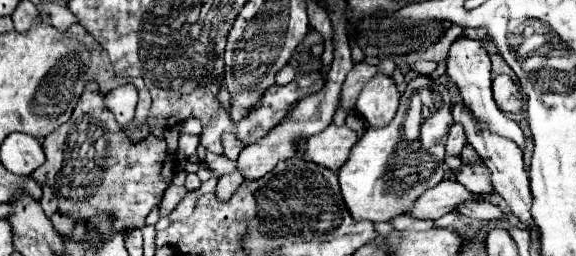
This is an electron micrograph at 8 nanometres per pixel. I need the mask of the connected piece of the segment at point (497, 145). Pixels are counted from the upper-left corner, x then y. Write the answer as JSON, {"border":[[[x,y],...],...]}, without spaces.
{"border":[[[455,103],[453,105],[453,119],[455,123],[463,125],[465,129],[465,135],[467,135],[467,143],[473,145],[473,149],[479,153],[479,157],[483,159],[483,163],[489,167],[491,171],[491,179],[493,179],[493,185],[495,185],[495,191],[507,201],[507,205],[511,207],[511,213],[521,221],[525,223],[531,231],[539,233],[535,229],[535,221],[531,217],[531,189],[529,189],[529,177],[527,177],[527,171],[523,167],[523,155],[521,155],[521,149],[511,141],[511,139],[505,139],[505,137],[499,137],[495,133],[489,133],[485,129],[485,133],[481,133],[481,125],[471,117],[471,113],[467,111],[467,107],[463,103]]]}

